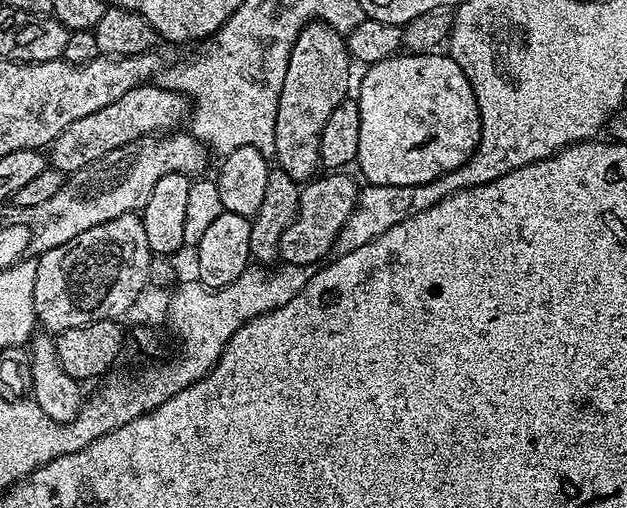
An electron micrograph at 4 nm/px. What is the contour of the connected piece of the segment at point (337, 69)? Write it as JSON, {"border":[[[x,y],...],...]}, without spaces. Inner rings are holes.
{"border":[[[306,23],[301,29],[301,33],[297,37],[297,41],[293,45],[293,49],[289,53],[289,69],[285,69],[285,85],[281,85],[281,101],[277,101],[277,125],[275,126],[275,153],[274,162],[277,164],[278,170],[289,173],[289,177],[293,177],[296,181],[307,181],[312,178],[320,170],[319,150],[321,149],[321,129],[325,129],[325,121],[329,121],[329,117],[333,114],[333,109],[337,109],[337,105],[341,105],[343,99],[348,98],[350,89],[353,87],[353,79],[351,83],[351,67],[353,68],[353,60],[351,54],[347,51],[347,41],[344,36],[340,35],[337,29],[333,29],[328,23]]]}

